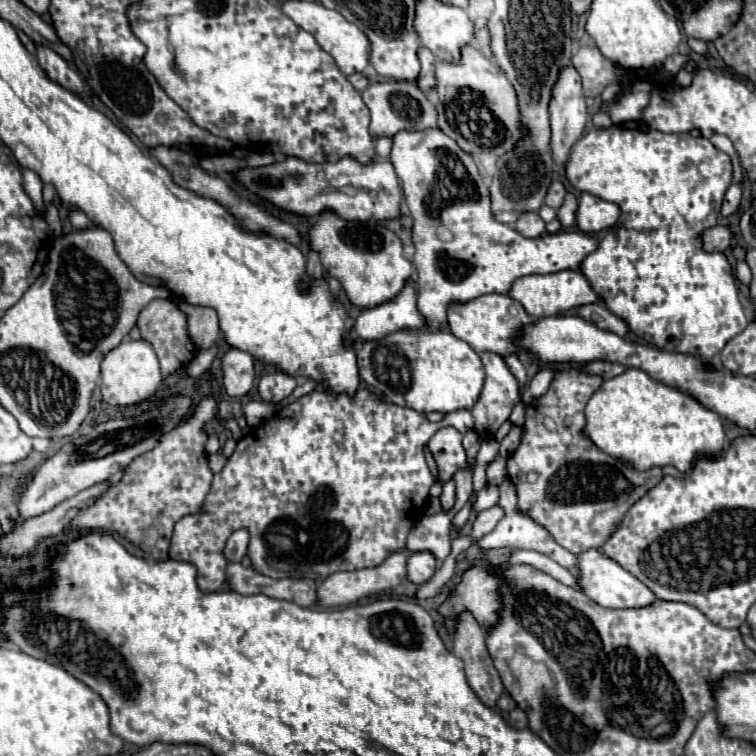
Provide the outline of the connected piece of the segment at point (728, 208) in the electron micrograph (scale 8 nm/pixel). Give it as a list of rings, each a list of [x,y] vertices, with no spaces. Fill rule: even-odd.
[[[731,184],[729,190],[725,192],[725,198],[723,198],[721,216],[731,216],[739,208],[739,202],[741,202],[741,186],[739,184]]]

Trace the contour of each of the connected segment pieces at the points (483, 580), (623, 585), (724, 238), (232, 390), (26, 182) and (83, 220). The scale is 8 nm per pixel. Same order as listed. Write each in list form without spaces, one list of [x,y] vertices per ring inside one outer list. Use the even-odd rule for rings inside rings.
[[[471,568],[465,572],[457,592],[447,598],[441,606],[441,614],[449,618],[447,628],[453,630],[455,616],[463,610],[469,610],[483,628],[491,626],[499,618],[499,586],[503,580],[495,574],[489,574],[485,568]]]
[[[589,548],[581,554],[577,554],[577,584],[593,602],[605,608],[641,608],[651,602],[655,602],[655,594],[637,580],[631,572],[627,572],[623,566],[619,566],[613,558],[605,556],[599,548]]]
[[[713,226],[703,232],[703,250],[705,252],[723,252],[731,246],[733,232],[727,226]]]
[[[229,350],[223,360],[223,384],[229,396],[245,396],[253,388],[255,358],[243,350]]]
[[[27,168],[23,170],[23,188],[29,194],[29,198],[33,200],[33,204],[37,206],[37,210],[41,212],[41,208],[43,208],[43,198],[41,198],[43,182],[41,182],[41,178],[33,170],[27,170]]]
[[[71,208],[69,210],[69,220],[73,224],[73,228],[87,228],[89,226],[89,218],[79,210],[79,208]]]

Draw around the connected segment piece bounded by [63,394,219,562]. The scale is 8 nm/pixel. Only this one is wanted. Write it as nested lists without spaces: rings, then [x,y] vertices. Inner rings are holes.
[[[207,394],[193,408],[193,414],[173,428],[171,432],[159,436],[159,442],[153,450],[131,460],[123,470],[123,478],[105,490],[93,504],[93,508],[85,508],[79,512],[65,528],[67,532],[81,530],[107,530],[125,536],[131,544],[139,546],[143,552],[151,554],[155,562],[169,560],[169,540],[173,536],[173,526],[187,514],[197,514],[207,496],[207,488],[211,486],[213,472],[209,468],[205,442],[209,434],[205,432],[205,424],[217,418],[217,400]]]

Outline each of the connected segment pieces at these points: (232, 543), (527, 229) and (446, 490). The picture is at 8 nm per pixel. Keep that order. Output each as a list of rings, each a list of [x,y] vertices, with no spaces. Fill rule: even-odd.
[[[245,528],[235,530],[225,544],[225,558],[231,562],[239,562],[247,552],[247,544],[249,544],[249,532]]]
[[[523,212],[515,222],[515,230],[525,238],[537,238],[545,234],[545,222],[537,212]]]
[[[447,480],[443,484],[443,494],[441,494],[441,506],[443,510],[451,510],[455,504],[455,482]]]

